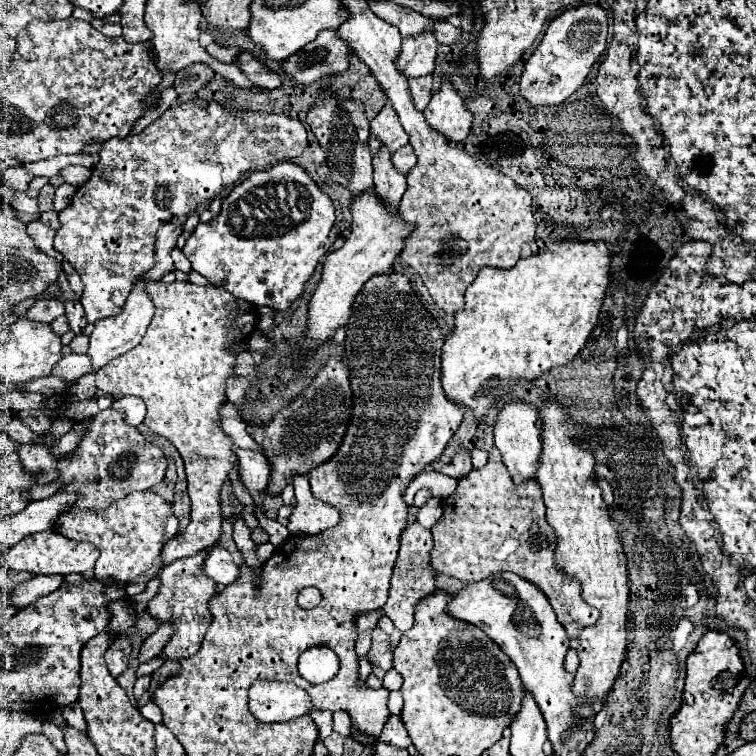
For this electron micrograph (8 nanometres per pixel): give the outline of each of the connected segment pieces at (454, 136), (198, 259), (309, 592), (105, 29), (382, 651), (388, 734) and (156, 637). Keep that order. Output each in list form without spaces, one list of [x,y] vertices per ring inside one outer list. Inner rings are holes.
[[[451,83],[441,85],[441,89],[431,97],[423,115],[431,129],[439,131],[453,143],[459,143],[467,137],[473,121],[473,115],[465,109],[459,93]]]
[[[283,161],[283,163],[277,163],[275,167],[271,167],[271,169],[267,169],[267,171],[257,171],[257,173],[253,173],[251,177],[247,177],[243,183],[239,183],[239,185],[223,199],[221,213],[219,213],[217,217],[213,217],[209,223],[199,223],[199,225],[195,227],[195,231],[191,233],[191,237],[187,239],[187,243],[185,243],[185,247],[183,247],[183,253],[185,253],[187,259],[191,261],[193,269],[195,269],[197,273],[201,273],[211,285],[225,287],[231,295],[235,295],[237,299],[245,299],[245,301],[249,301],[251,305],[257,305],[257,307],[269,305],[269,307],[273,307],[275,311],[283,311],[283,309],[287,309],[287,307],[301,295],[305,281],[307,281],[307,279],[311,277],[311,273],[315,271],[319,259],[329,251],[329,247],[331,247],[329,229],[333,227],[333,223],[335,223],[335,209],[333,209],[331,199],[313,183],[313,179],[311,179],[299,165],[295,165],[295,163],[291,163],[291,161]]]
[[[307,587],[307,589],[303,589],[303,591],[299,593],[299,605],[301,605],[303,609],[315,607],[315,605],[319,605],[319,601],[321,601],[321,593],[319,593],[319,589],[315,589],[315,587]]]
[[[93,19],[91,25],[101,31],[103,35],[107,37],[119,37],[121,35],[121,25],[119,23],[109,23],[109,21],[103,21],[103,19]]]
[[[375,627],[373,633],[371,633],[371,641],[373,643],[371,643],[371,649],[367,653],[369,663],[389,671],[393,667],[393,663],[391,663],[393,661],[393,653],[389,649],[389,635],[383,633],[379,627]]]
[[[391,715],[379,735],[379,739],[387,745],[397,745],[397,747],[409,747],[411,745],[411,739],[407,735],[407,729],[401,721],[399,715]]]
[[[161,625],[157,629],[157,633],[153,633],[151,637],[147,637],[143,641],[143,645],[141,645],[141,651],[139,651],[139,663],[147,663],[147,661],[155,659],[173,633],[175,633],[175,629],[171,625]]]

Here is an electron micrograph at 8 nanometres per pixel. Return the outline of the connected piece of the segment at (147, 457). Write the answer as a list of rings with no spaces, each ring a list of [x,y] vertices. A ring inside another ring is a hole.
[[[105,409],[91,419],[85,419],[83,423],[87,423],[87,431],[81,437],[79,445],[75,447],[75,451],[63,455],[55,465],[59,475],[53,483],[61,483],[59,493],[77,491],[79,495],[79,499],[71,507],[99,511],[133,491],[145,491],[163,481],[167,469],[163,451],[145,441],[137,427],[127,425],[121,413]]]

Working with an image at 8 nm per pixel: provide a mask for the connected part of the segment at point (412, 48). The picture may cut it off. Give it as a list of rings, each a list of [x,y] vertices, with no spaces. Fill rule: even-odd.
[[[421,33],[417,37],[403,39],[401,53],[395,59],[397,71],[407,79],[417,79],[433,73],[437,57],[437,41],[431,33]]]

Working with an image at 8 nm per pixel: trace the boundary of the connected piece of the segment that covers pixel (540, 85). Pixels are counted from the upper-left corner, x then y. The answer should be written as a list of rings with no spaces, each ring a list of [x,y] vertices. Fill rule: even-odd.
[[[579,5],[555,17],[549,23],[539,47],[525,63],[525,71],[519,83],[521,97],[531,107],[549,107],[565,103],[567,97],[583,85],[591,65],[605,51],[607,31],[607,11],[599,5]]]

